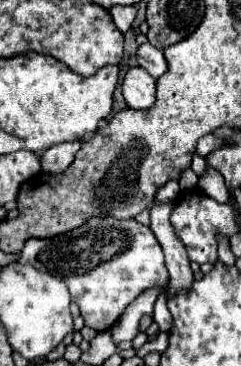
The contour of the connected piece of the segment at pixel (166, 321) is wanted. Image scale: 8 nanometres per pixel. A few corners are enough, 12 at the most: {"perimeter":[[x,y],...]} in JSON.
{"perimeter":[[167,290],[159,295],[153,320],[168,333],[173,318],[167,307]]}

